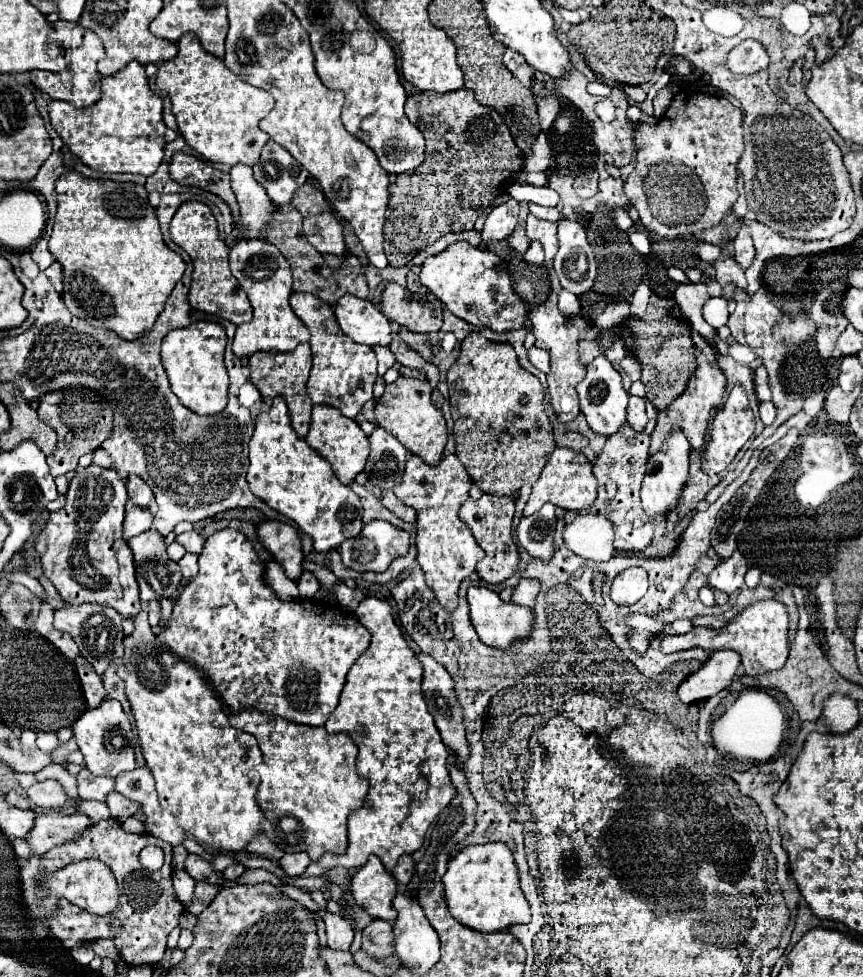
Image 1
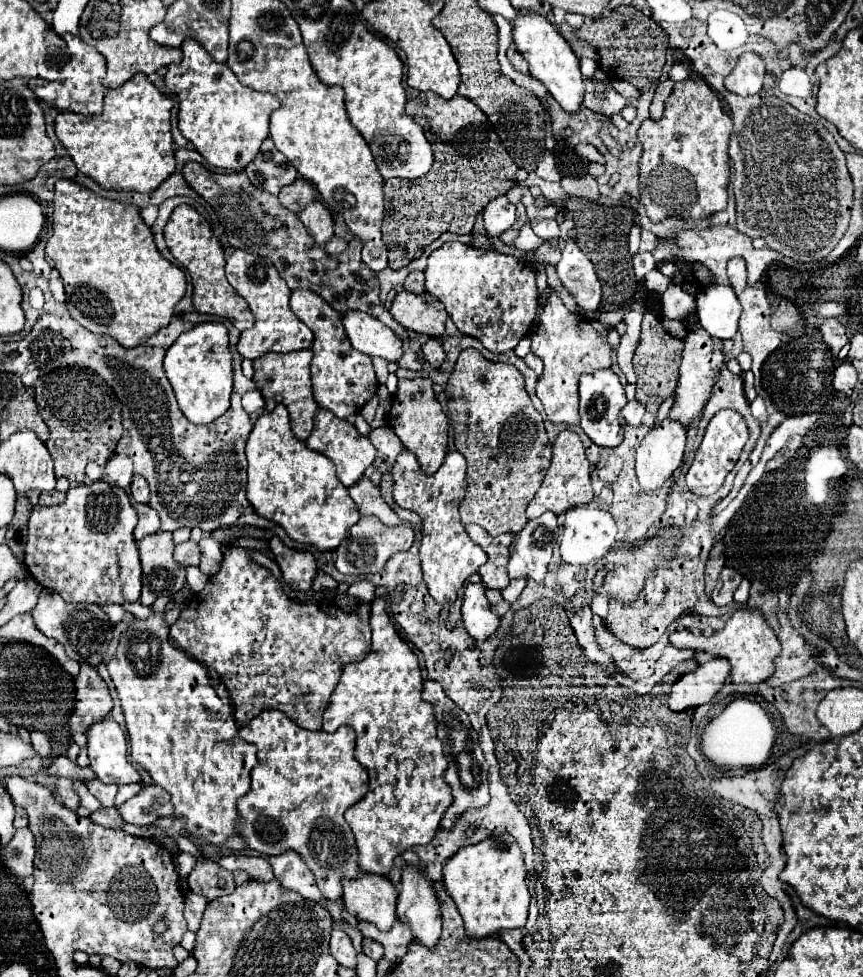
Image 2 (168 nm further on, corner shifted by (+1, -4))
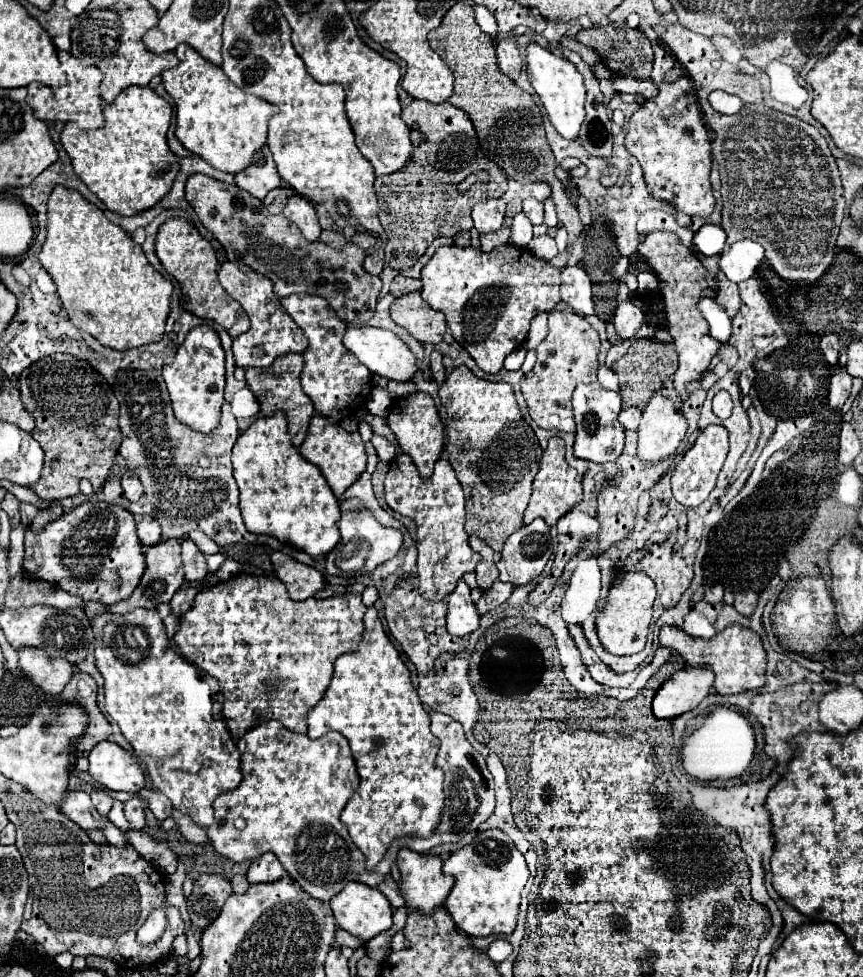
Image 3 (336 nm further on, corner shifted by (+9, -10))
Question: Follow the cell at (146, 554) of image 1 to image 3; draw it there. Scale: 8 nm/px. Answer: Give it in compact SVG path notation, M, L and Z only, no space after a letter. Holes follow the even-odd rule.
M169 539L169 541L159 543L157 547L147 547L145 557L147 557L147 569L145 569L145 575L143 575L139 587L133 591L133 595L129 599L123 599L121 603L107 605L107 611L125 615L125 613L131 613L137 607L155 609L159 603L171 601L171 597L175 595L175 591L183 585L185 571L183 571L183 563L181 563L181 547L179 547L179 541Z

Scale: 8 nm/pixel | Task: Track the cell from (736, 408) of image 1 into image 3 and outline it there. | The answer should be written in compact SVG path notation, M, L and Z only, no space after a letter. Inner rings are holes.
M721 425L705 427L697 437L697 441L693 443L693 447L681 457L681 461L673 469L671 485L673 485L675 499L681 501L683 505L699 505L701 501L705 501L715 487L715 481L723 467L727 451L729 451L729 433L725 431L725 427Z

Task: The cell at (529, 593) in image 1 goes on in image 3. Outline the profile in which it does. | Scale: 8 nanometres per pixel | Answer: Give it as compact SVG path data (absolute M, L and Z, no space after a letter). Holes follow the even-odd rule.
M497 579L497 581L493 583L493 587L487 589L487 591L483 591L481 599L475 603L477 611L479 611L481 615L493 611L495 607L499 607L501 603L505 603L505 601L509 599L511 591L513 591L513 585L509 585L509 583L501 583L501 581Z

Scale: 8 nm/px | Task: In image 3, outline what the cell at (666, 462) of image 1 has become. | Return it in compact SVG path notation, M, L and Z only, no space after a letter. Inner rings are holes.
M655 391L643 409L639 425L637 455L641 461L653 463L675 453L687 431L685 415L675 409L673 401Z

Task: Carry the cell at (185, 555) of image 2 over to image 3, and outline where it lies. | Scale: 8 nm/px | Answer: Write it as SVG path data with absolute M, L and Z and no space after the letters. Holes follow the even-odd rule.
M187 537L181 543L181 555L183 555L183 567L185 567L185 579L187 581L201 581L209 571L207 571L207 561L205 553Z

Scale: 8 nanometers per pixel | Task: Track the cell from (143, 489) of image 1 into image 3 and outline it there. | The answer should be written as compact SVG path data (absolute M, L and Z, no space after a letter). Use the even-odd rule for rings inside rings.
M125 471L123 477L121 477L121 487L123 487L123 495L129 499L129 501L137 501L141 495L143 495L143 485L137 477L135 471Z

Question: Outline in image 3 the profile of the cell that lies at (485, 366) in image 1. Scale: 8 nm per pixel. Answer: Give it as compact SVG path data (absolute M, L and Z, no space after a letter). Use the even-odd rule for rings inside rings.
M461 365L445 379L439 397L445 407L445 449L465 493L465 531L481 537L493 551L501 551L507 537L523 525L523 513L543 453L539 441L523 421L509 383L477 379Z

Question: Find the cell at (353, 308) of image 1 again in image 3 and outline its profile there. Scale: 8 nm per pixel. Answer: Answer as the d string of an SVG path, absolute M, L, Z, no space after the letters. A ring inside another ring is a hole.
M349 327L343 337L343 343L371 373L381 375L385 379L403 383L403 381L413 379L413 375L417 371L413 351L391 331L377 329L377 327Z

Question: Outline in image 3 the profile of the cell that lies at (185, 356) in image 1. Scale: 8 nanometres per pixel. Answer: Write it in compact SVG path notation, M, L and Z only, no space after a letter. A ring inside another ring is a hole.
M209 325L195 327L185 343L177 349L175 357L165 363L163 379L167 383L175 417L199 433L209 433L217 427L223 405L225 389L225 353L217 331Z

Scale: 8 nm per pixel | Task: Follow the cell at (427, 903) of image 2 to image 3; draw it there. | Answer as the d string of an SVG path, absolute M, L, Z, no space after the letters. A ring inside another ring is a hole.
M403 847L397 857L397 867L403 877L401 893L405 895L407 907L421 909L423 913L431 913L439 907L455 883L453 877L443 875L439 855L415 853Z

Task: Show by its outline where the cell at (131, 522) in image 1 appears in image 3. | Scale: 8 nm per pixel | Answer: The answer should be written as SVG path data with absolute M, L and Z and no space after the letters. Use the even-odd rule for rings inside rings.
M143 517L139 523L137 523L137 533L139 533L139 539L143 545L151 547L151 545L157 545L161 541L161 527L159 523L153 519L153 517Z

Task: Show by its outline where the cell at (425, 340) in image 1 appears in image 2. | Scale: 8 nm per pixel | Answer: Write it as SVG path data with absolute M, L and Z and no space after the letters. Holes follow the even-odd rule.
M429 339L427 343L421 345L421 351L423 351L423 355L425 355L425 361L427 361L433 369L439 369L439 367L441 367L441 363L443 363L443 359L445 359L445 351L443 351L439 339Z

